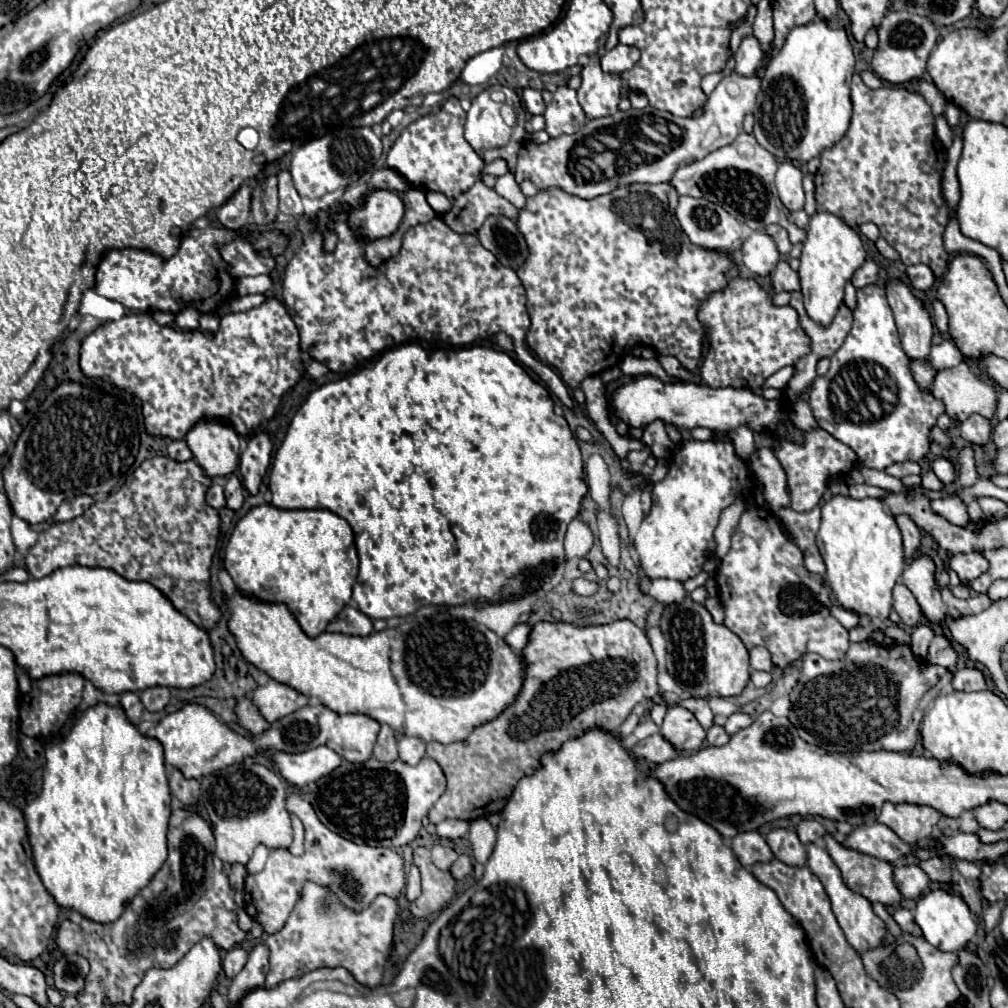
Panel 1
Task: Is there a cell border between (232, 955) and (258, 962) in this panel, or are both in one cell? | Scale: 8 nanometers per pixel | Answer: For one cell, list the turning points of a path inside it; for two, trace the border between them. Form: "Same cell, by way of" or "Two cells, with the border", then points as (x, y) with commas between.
Two cells, with the border (232, 979), (234, 979), (242, 971), (242, 968), (244, 968), (246, 962), (248, 961), (249, 954)

